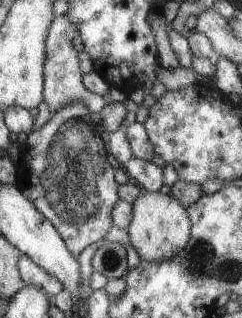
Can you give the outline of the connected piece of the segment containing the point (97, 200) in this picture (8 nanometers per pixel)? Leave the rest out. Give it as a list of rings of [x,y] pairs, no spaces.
[[[74,102],[68,105],[63,106],[61,110],[58,110],[55,114],[51,115],[51,118],[46,122],[43,127],[30,132],[28,134],[28,140],[23,148],[22,157],[19,159],[19,162],[16,164],[17,169],[17,181],[16,185],[20,187],[21,192],[34,204],[34,207],[56,228],[56,231],[60,234],[60,237],[64,240],[67,250],[77,258],[88,245],[91,243],[100,242],[106,237],[108,231],[113,226],[112,221],[112,210],[116,205],[116,202],[119,199],[118,195],[118,182],[114,178],[114,173],[116,169],[122,169],[123,171],[125,165],[119,164],[113,156],[110,154],[110,132],[105,129],[102,129],[102,119],[101,113],[92,113],[83,103]]]

